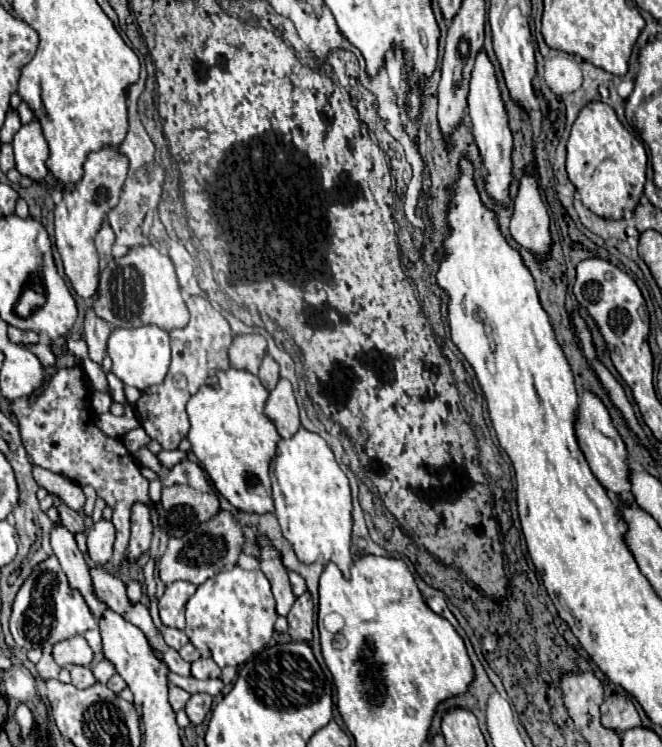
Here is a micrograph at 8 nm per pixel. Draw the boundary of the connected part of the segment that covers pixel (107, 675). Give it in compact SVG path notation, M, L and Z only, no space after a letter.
M104 658L102 662L98 662L96 668L92 668L92 674L94 674L94 678L96 678L100 684L106 684L106 682L112 678L114 672L116 672L114 666L112 666L106 658Z

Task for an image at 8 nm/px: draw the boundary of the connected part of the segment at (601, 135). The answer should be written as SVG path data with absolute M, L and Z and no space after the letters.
M590 102L578 114L570 140L566 172L580 192L582 204L596 216L606 220L630 218L644 194L646 182L646 150L616 118L616 112L604 102Z

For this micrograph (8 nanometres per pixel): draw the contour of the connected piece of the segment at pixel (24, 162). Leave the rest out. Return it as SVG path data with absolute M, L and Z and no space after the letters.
M32 118L30 124L24 124L16 132L12 146L16 154L16 170L22 176L42 180L48 174L46 160L50 158L50 148L46 144L38 118Z

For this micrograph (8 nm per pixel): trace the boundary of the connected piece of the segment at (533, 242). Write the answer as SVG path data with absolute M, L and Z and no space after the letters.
M526 166L520 180L510 220L510 234L520 246L538 254L538 258L542 258L550 248L550 216L542 202L532 166Z

